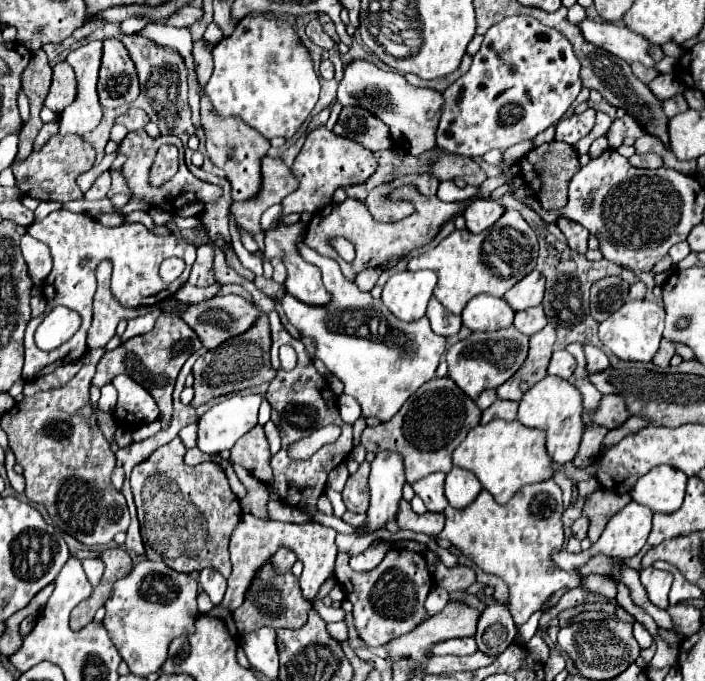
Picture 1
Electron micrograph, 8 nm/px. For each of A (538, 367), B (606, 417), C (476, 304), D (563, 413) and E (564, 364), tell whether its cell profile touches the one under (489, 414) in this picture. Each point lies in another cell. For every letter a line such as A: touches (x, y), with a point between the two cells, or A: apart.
A: touches (508, 399)
B: apart
C: apart
D: touches (517, 410)
E: apart

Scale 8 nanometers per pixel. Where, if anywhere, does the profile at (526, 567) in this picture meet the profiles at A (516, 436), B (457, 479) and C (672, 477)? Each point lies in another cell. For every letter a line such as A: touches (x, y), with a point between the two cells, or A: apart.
A: touches (515, 492)
B: touches (468, 505)
C: apart

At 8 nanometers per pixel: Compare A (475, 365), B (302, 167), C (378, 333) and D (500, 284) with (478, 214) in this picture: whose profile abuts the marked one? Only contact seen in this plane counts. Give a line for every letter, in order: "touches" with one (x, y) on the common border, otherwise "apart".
A: apart
B: apart
C: apart
D: touches (485, 228)

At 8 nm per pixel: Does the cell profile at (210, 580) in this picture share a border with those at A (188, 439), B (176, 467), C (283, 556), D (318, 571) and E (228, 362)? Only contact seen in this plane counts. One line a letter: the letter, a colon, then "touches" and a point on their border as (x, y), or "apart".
A: apart
B: touches (216, 570)
C: apart
D: touches (225, 590)
E: apart

